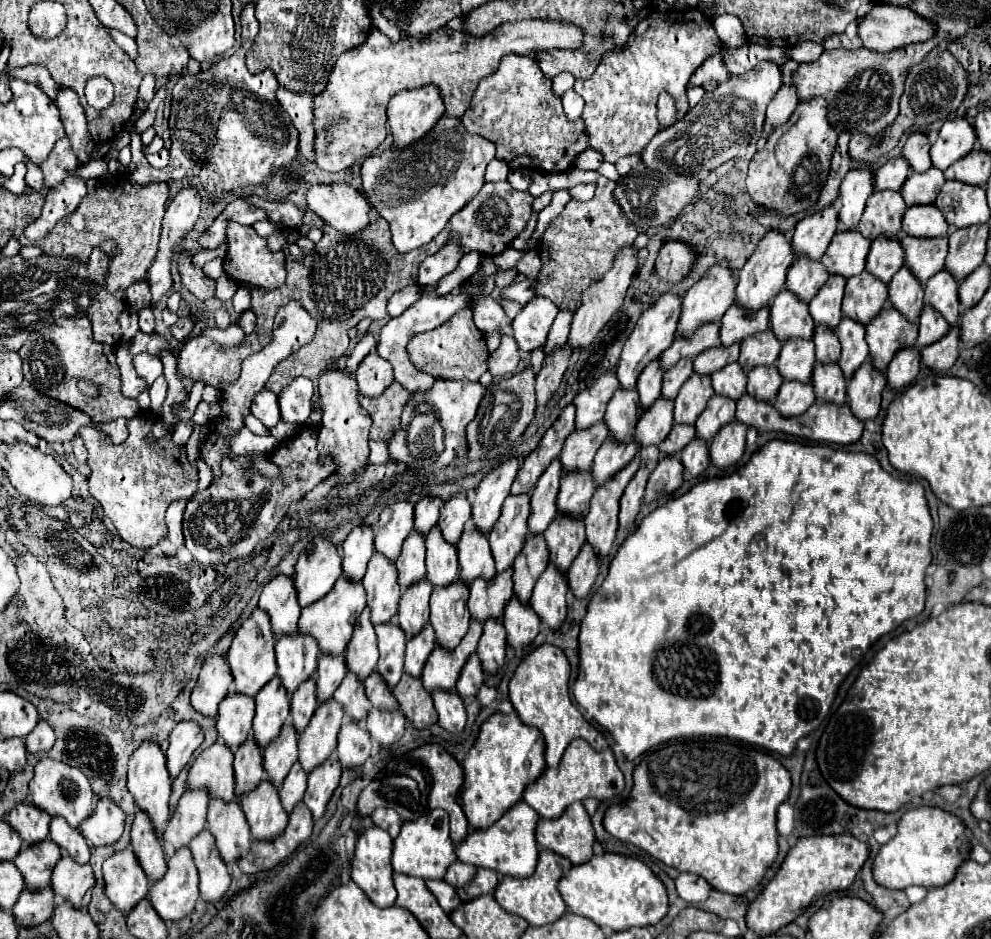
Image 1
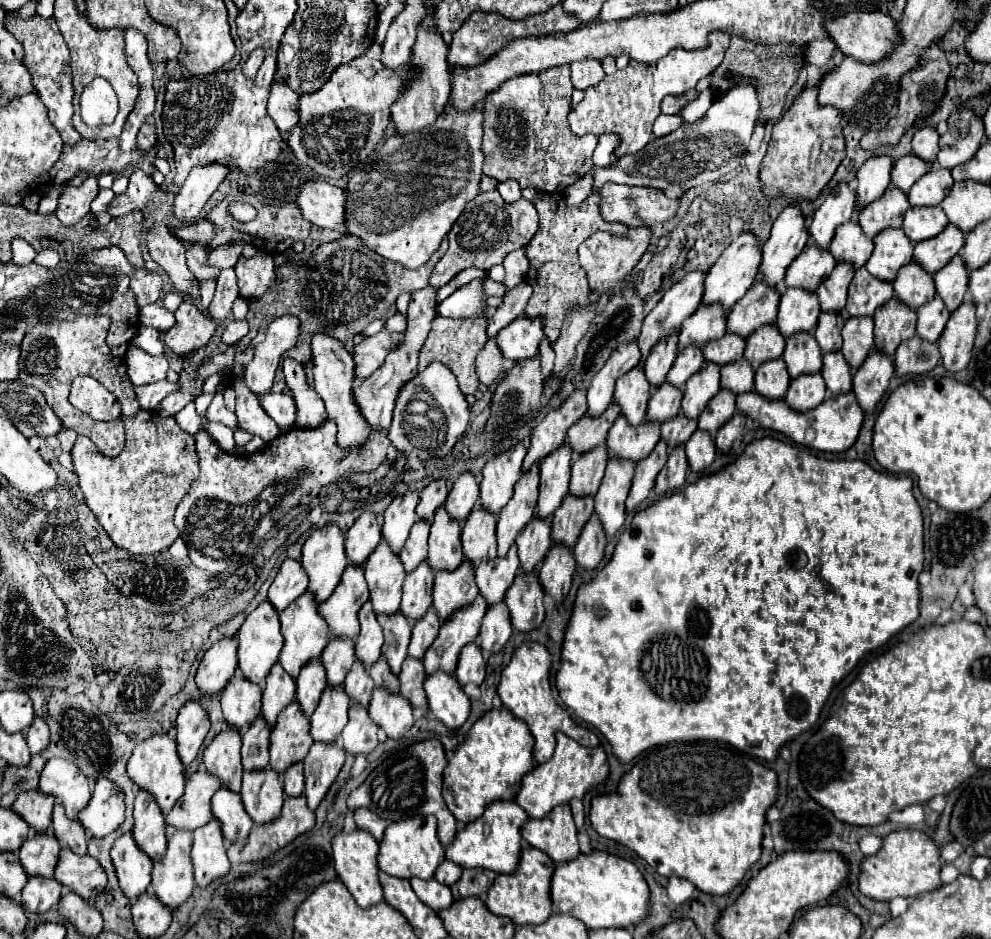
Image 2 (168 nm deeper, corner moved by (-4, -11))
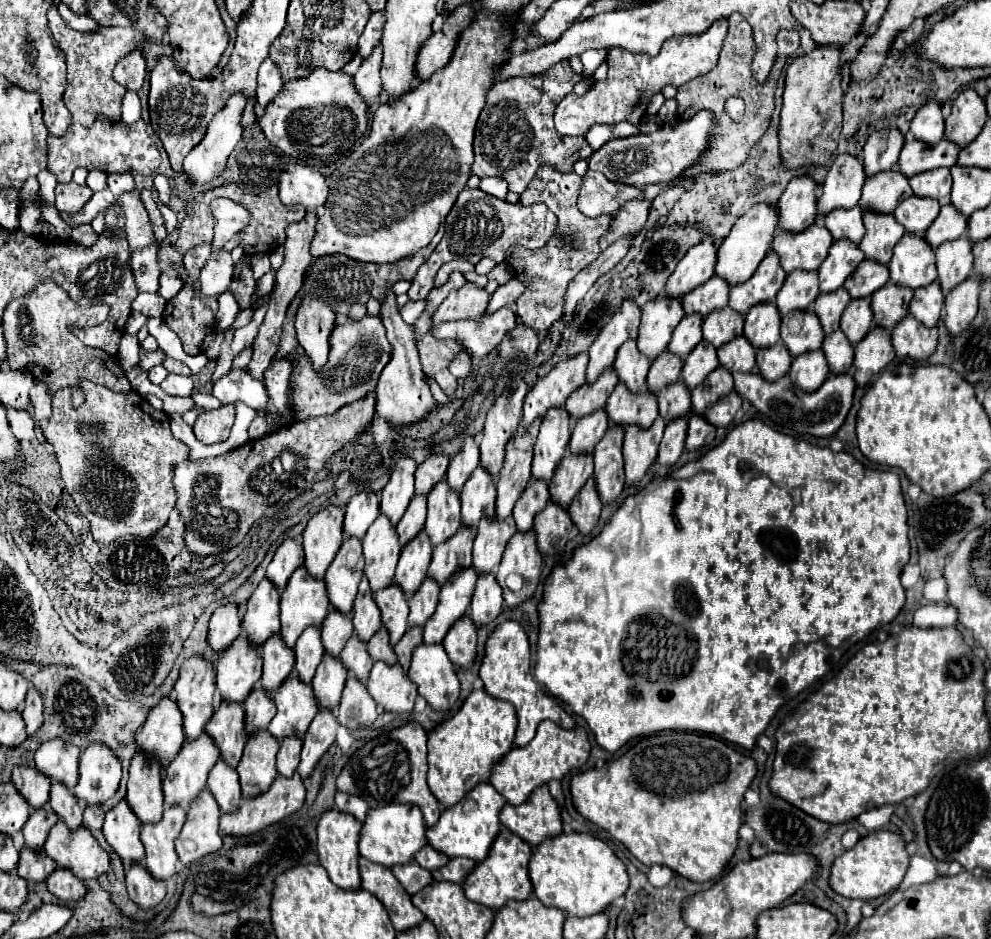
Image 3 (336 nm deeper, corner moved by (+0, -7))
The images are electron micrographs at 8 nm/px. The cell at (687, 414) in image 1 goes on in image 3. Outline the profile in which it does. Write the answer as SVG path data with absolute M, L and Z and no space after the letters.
M700 342L698 348L690 352L682 368L682 380L686 382L688 390L692 392L696 386L700 386L718 364L720 362L716 358L716 348L710 346L708 342Z

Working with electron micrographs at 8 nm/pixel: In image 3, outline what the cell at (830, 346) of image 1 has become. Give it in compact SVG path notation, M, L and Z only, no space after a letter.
M838 288L834 294L820 294L814 302L814 314L818 316L824 334L832 334L840 326L840 316L850 304L850 296L844 288Z

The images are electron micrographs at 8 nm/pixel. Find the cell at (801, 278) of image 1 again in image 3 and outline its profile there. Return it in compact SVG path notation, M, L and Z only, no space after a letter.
M816 222L802 234L784 234L782 230L776 230L772 250L778 254L780 266L786 274L794 270L814 272L826 260L832 242L834 240L828 234L826 226Z

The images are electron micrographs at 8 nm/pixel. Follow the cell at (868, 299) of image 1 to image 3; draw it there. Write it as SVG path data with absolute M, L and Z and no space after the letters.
M862 260L858 268L846 278L844 288L848 290L850 298L856 300L872 296L876 290L880 290L886 284L888 284L888 268L878 262Z

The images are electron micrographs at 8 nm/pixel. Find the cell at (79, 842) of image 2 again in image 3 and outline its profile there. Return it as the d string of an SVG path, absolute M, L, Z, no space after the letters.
M52 784L50 788L50 808L58 814L58 818L62 822L66 822L66 826L70 830L78 830L82 826L82 808L78 806L74 794L70 790L66 790L64 784Z

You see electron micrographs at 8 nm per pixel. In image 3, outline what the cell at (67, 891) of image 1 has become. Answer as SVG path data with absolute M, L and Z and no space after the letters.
M58 822L48 834L44 852L50 854L60 868L74 872L82 882L108 872L108 854L84 828L72 832L66 830L64 822Z

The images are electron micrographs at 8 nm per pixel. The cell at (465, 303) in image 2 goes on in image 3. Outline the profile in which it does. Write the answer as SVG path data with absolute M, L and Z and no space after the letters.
M408 300L408 304L400 310L400 316L404 318L406 324L414 324L424 314L424 310L426 310L426 300L418 300L418 302Z

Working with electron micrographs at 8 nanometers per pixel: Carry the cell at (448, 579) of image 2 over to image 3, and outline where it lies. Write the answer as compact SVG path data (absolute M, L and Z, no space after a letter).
M460 528L454 538L434 548L432 564L428 568L428 578L434 578L440 586L444 586L456 570L464 570L472 566L472 542L474 532L470 528Z

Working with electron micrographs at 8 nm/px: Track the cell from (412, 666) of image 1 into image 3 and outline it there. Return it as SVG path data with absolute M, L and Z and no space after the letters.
M426 578L422 582L422 586L418 588L418 592L408 600L408 606L410 606L410 616L408 616L408 626L410 628L416 628L416 626L424 626L426 620L434 614L436 610L436 602L438 602L438 594L440 594L440 588L434 580Z

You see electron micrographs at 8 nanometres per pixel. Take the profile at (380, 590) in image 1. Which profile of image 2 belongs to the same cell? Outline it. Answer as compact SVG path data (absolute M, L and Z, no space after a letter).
M384 538L366 560L364 574L370 588L370 600L374 604L374 612L394 614L400 608L406 570L400 562L400 556L390 550Z

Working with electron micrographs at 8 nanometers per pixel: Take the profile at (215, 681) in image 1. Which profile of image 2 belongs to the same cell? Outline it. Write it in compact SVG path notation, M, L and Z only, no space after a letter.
M234 636L222 638L216 644L212 644L206 654L200 660L196 682L206 694L220 694L230 678L236 674L238 666L238 640Z

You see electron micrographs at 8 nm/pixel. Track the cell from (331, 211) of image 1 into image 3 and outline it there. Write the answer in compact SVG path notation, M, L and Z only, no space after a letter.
M288 166L280 176L280 200L286 206L300 204L308 212L318 212L328 198L328 184L320 172L306 166Z

